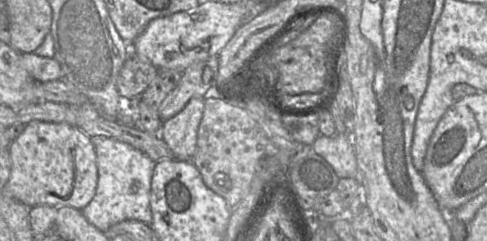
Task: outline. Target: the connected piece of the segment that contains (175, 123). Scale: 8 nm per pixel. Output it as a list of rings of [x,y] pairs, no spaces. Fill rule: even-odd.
[[[192,97],[178,114],[162,123],[161,137],[172,150],[175,159],[193,162],[204,107],[203,97]]]

